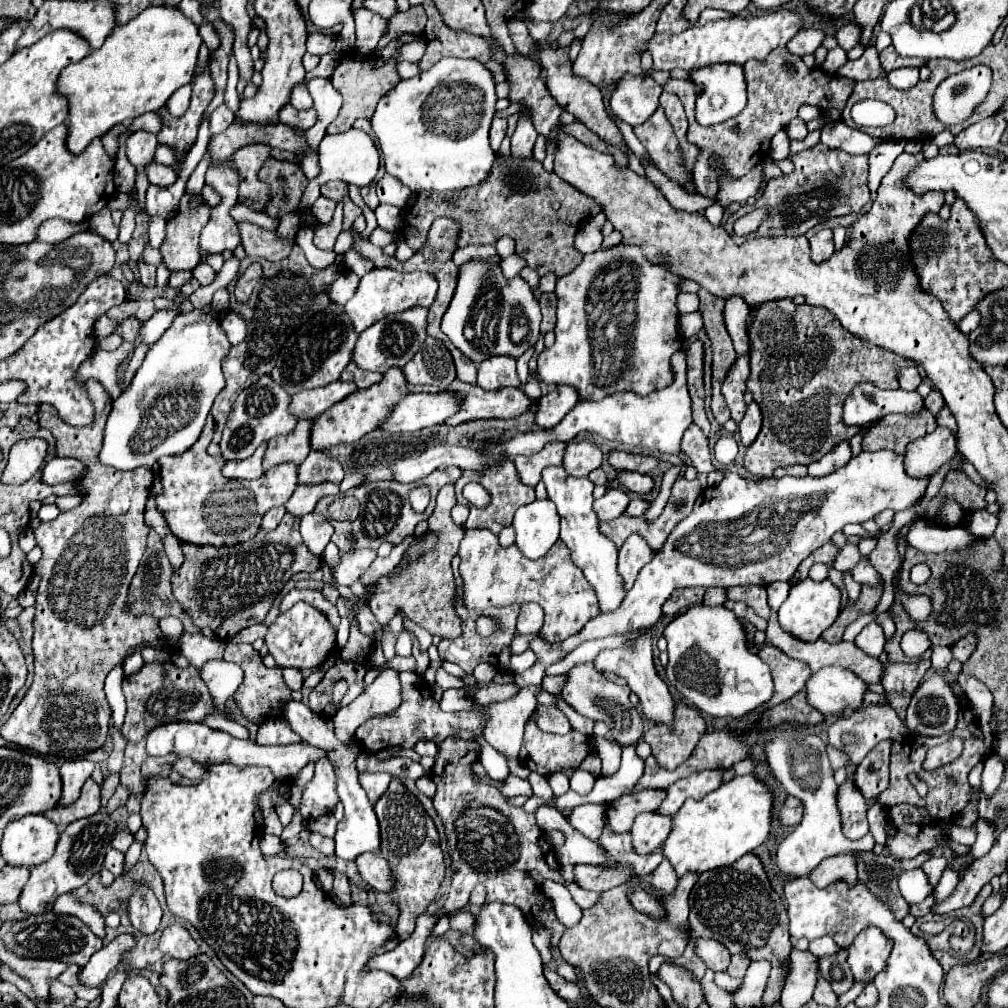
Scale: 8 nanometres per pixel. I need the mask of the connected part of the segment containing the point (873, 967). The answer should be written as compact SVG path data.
M870 926L858 934L858 938L848 948L848 964L852 968L856 982L870 984L876 974L886 970L888 956L892 952L892 942L882 934L882 930Z

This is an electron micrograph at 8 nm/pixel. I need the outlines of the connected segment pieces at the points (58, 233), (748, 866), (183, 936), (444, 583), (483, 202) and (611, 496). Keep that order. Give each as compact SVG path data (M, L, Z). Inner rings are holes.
M56 218L56 220L50 220L50 222L44 222L38 230L38 240L42 242L62 242L66 238L70 238L70 234L76 234L76 232L82 232L86 230L84 224L72 224L72 222L66 222L62 218Z
M746 854L740 860L736 860L730 866L710 870L698 876L692 892L690 892L690 918L688 918L690 930L694 938L714 938L722 942L730 954L746 954L750 960L768 960L772 966L782 966L784 960L790 958L792 942L788 934L788 914L780 900L780 896L772 890L766 872L762 868L762 862L754 854Z
M172 924L162 932L160 950L170 958L190 960L198 954L198 944L182 924Z
M454 484L442 486L436 496L436 506L432 516L428 518L428 532L435 532L437 543L432 552L422 556L418 562L408 564L398 576L382 578L376 586L376 594L370 598L370 608L380 624L388 622L388 604L396 604L408 618L420 624L434 636L440 638L458 638L460 636L460 616L456 614L456 580L450 568L452 558L458 554L458 544L462 540L464 528L454 524L451 510L456 506Z
M508 158L506 162L498 162L494 166L494 170L490 172L488 180L482 182L476 188L466 188L466 190L458 190L458 192L422 192L418 196L418 202L406 210L404 216L404 224L402 230L406 236L406 244L414 250L424 248L426 244L426 234L432 226L432 222L436 218L452 218L452 220L460 220L462 224L462 232L458 238L458 246L464 248L468 244L494 244L500 236L510 236L516 242L516 252L522 254L522 258L526 258L526 264L536 270L540 276L552 272L558 278L570 274L570 270L574 270L578 266L578 262L582 262L582 254L574 248L574 236L580 228L580 224L592 216L596 216L600 212L600 206L596 206L590 198L586 198L584 194L580 194L574 186L566 184L562 178L558 178L554 172L546 172L542 168L540 162L536 162L534 158L528 160L518 160L518 158ZM560 200L560 210L552 208L552 202Z
M608 488L606 494L600 500L594 500L594 512L598 514L600 522L614 520L614 518L618 518L618 516L624 514L628 502L630 500L628 500L626 492L616 490L616 488Z

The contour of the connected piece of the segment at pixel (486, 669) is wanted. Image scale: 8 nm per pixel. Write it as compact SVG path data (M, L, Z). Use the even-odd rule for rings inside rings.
M478 664L472 674L478 682L492 682L492 678L496 676L496 668L490 664Z

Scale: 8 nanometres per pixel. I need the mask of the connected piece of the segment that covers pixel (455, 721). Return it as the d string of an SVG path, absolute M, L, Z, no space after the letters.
M400 672L400 682L402 682L402 706L388 714L388 716L376 716L364 722L364 740L362 742L364 750L370 754L376 754L388 746L404 746L412 748L418 740L432 740L440 742L442 738L448 736L460 736L460 738L470 738L482 734L482 716L478 712L458 712L458 714L446 714L440 710L438 702L430 696L430 685L414 672Z

